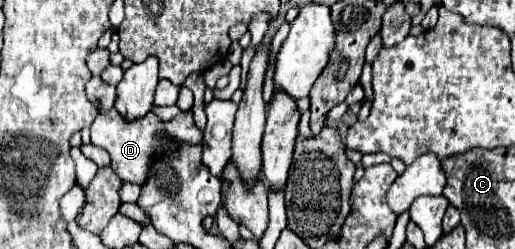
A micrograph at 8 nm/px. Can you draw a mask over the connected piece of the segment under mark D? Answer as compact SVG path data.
M116 109L100 111L98 117L92 123L92 145L108 151L110 155L110 167L120 175L122 181L144 185L148 181L148 171L152 167L152 161L166 155L172 149L180 149L180 145L190 143L198 145L202 141L202 131L194 125L192 111L180 113L172 117L170 121L162 121L156 113L148 113L142 119L124 121Z

